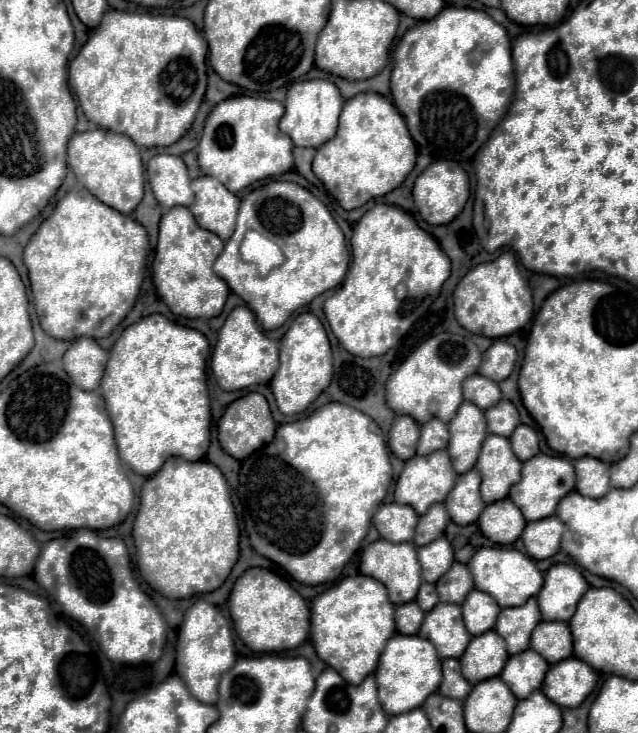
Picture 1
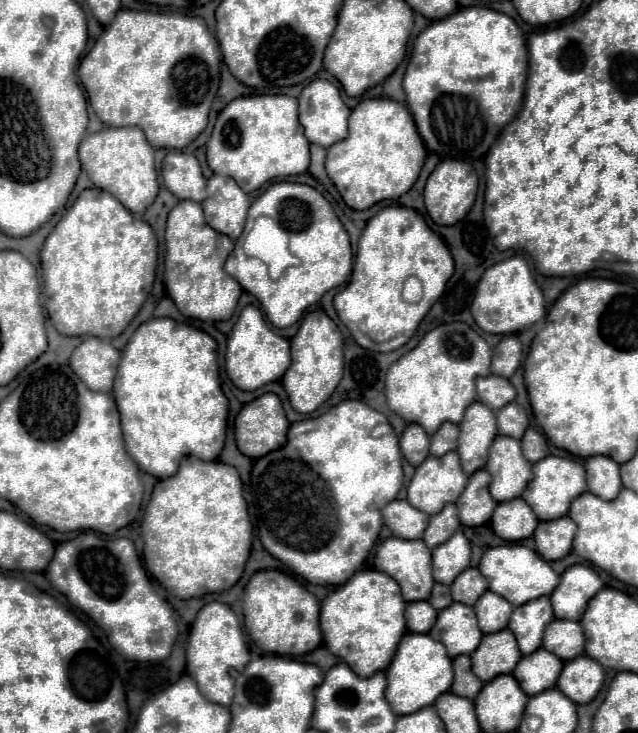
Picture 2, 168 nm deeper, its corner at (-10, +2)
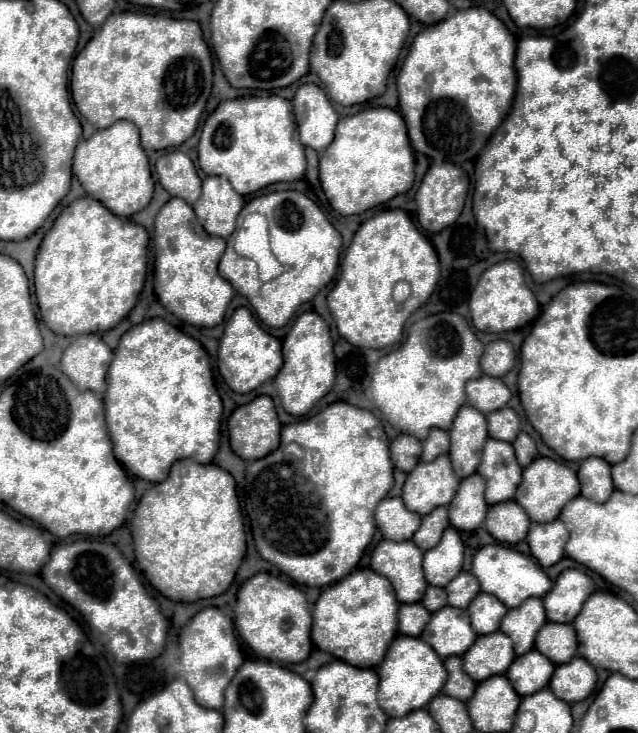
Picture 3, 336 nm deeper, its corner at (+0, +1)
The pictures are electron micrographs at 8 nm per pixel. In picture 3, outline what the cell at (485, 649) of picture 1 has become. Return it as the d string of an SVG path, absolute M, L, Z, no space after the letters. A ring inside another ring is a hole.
M500 630L478 636L478 640L468 648L462 658L466 674L474 682L482 682L494 674L504 674L504 670L508 670L514 658L512 640Z

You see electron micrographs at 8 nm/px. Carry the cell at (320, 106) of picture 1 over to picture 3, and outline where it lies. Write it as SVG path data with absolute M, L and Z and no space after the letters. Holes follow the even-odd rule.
M304 84L294 96L294 116L300 132L300 142L316 152L322 152L334 138L339 114L328 100L326 92L316 84Z

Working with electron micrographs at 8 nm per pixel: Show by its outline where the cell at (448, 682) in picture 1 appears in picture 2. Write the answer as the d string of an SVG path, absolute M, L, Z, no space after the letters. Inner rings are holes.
M456 657L454 659L454 685L450 687L452 693L458 693L460 697L474 699L482 689L482 681L470 673L470 657Z

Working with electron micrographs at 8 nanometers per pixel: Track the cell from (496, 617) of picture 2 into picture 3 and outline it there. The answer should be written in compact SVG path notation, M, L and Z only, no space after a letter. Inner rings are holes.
M480 592L474 600L472 606L468 606L468 614L472 618L472 628L478 634L492 634L500 628L500 622L508 608L492 594Z

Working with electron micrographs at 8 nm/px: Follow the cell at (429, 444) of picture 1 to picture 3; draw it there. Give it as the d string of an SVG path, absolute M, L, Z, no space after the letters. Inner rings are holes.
M434 428L434 430L430 430L430 436L424 440L422 460L432 462L440 454L448 454L448 432Z

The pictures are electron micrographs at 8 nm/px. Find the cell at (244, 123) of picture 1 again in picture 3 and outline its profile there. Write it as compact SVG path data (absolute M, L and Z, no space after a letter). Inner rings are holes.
M276 94L224 100L202 126L197 146L198 164L206 174L224 176L232 188L246 196L276 182L304 178L306 156L292 118L292 104Z

